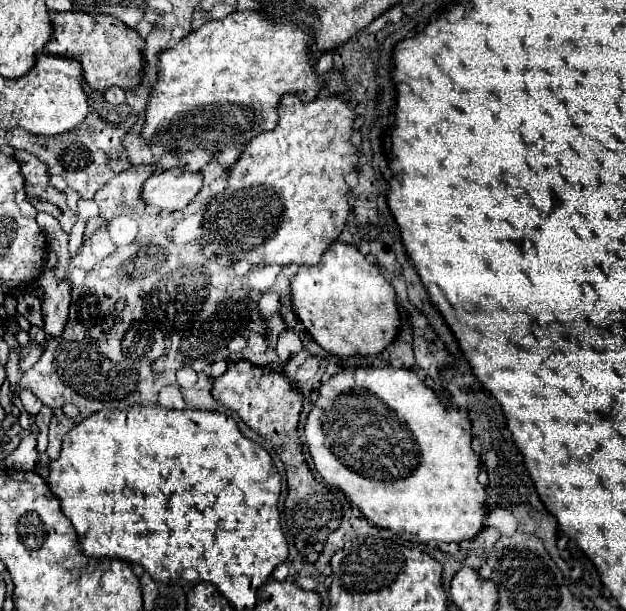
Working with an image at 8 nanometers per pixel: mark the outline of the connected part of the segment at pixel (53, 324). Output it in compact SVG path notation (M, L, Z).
M43 269L39 283L45 289L43 295L43 331L49 339L59 337L69 319L69 301L71 301L71 285L67 281L57 281L51 269Z

